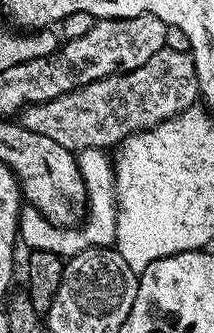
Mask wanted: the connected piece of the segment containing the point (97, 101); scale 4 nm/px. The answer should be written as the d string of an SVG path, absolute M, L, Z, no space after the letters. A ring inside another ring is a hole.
M163 47L159 54L151 54L135 70L116 72L59 98L29 104L21 109L19 123L27 130L35 130L35 134L44 134L59 142L59 146L67 146L74 154L88 148L109 150L136 132L160 129L163 122L175 119L180 112L194 107L198 100L192 55Z

